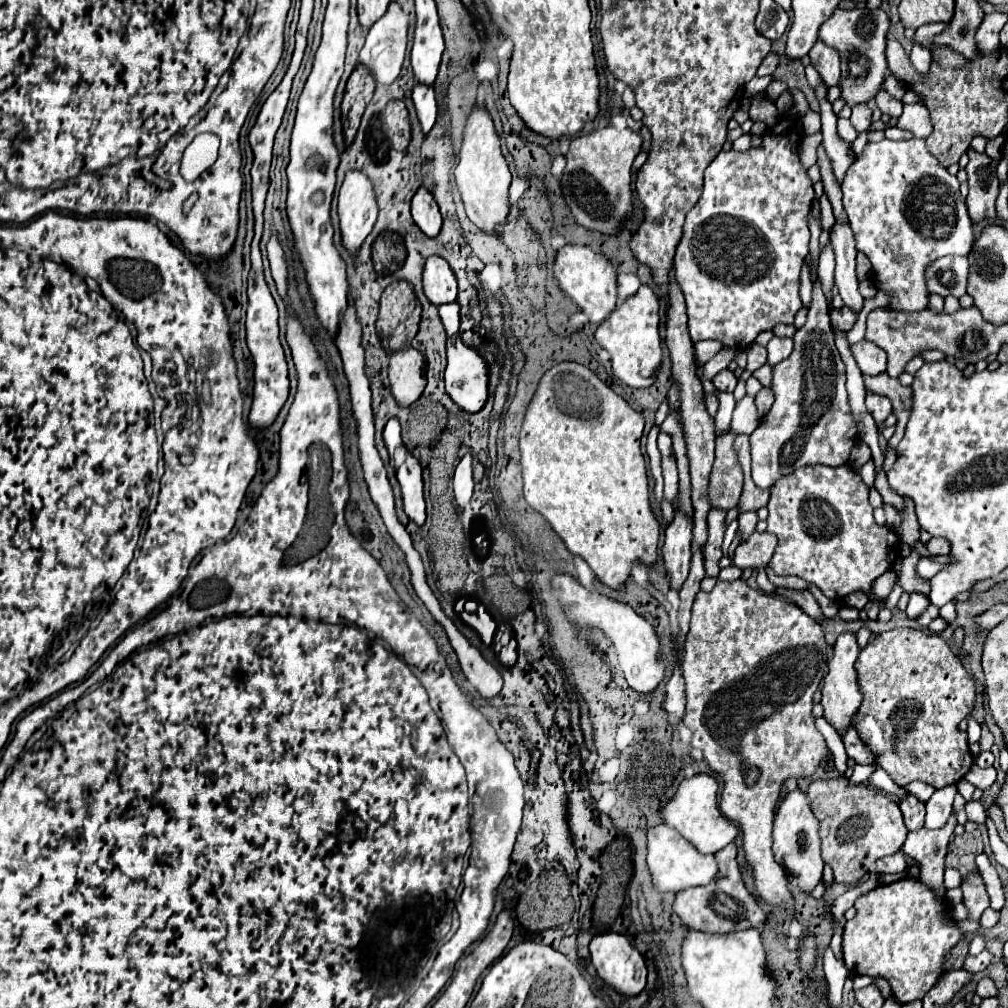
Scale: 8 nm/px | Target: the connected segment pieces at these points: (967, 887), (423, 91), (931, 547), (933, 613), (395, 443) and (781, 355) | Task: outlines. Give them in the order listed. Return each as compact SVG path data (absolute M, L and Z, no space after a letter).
M969 875L965 881L963 881L963 903L967 909L979 909L979 915L975 913L969 913L969 919L975 919L979 921L983 911L989 907L989 895L985 891L985 885L983 885L983 879L981 875Z
M415 85L413 103L415 103L415 109L417 109L421 131L427 135L431 131L431 127L435 125L435 119L437 119L437 101L435 101L433 87Z
M933 537L933 539L929 539L929 543L925 547L927 547L927 551L931 555L947 555L949 543L945 539L941 539L941 537Z
M933 604L929 605L929 607L917 618L917 622L919 625L927 627L934 619L938 618L939 608Z
M389 419L387 425L385 425L385 431L383 431L383 441L385 441L385 447L389 451L389 457L393 459L397 447L401 445L401 425L397 419Z
M773 337L767 345L767 363L773 367L777 365L779 361L787 359L791 355L791 349L793 349L793 341L791 339L779 339L779 337Z

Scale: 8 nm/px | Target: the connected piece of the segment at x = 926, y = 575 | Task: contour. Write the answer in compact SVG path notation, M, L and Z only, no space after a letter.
M921 557L921 561L917 563L917 575L921 575L923 579L931 579L939 569L941 569L941 563L933 563L927 557Z

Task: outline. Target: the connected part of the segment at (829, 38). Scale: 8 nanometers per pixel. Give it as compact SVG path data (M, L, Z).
M835 9L831 19L827 19L819 29L819 39L833 47L841 57L841 97L847 105L867 103L881 89L887 75L885 59L885 35L889 29L889 17L883 9Z

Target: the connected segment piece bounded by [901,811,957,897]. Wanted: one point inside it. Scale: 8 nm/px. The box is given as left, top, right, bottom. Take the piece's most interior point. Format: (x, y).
(929, 847)

